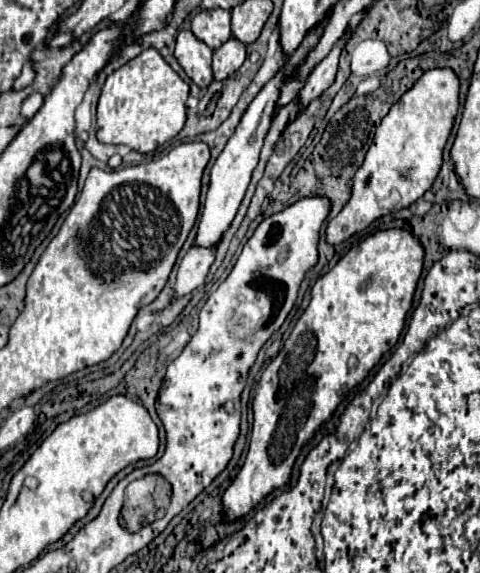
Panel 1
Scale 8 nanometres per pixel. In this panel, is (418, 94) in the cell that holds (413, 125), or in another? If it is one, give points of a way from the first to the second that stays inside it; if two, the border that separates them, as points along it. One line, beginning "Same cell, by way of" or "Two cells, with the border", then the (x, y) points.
Same cell, by way of (417, 110)

